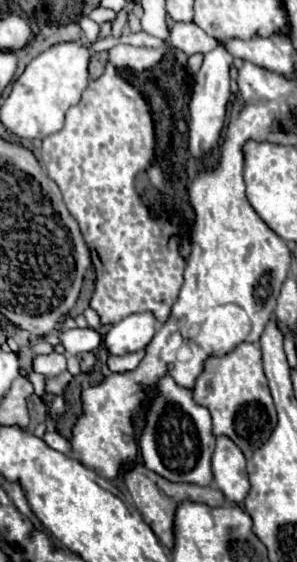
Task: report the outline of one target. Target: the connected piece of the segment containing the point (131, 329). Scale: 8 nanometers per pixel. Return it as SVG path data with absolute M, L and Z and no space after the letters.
M132 313L110 327L108 335L104 337L104 345L112 355L124 355L132 351L144 349L152 335L156 333L156 317L154 313Z

